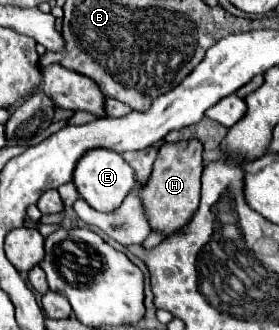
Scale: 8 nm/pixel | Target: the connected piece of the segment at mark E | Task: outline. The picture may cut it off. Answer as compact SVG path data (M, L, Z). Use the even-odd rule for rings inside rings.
M95 148L95 150L87 150L83 154L83 158L77 162L75 172L73 172L73 182L75 182L81 198L87 200L89 206L93 206L95 210L109 212L109 210L121 206L123 198L129 194L131 186L135 184L135 174L131 170L131 166L123 160L121 154L111 152L107 148Z

